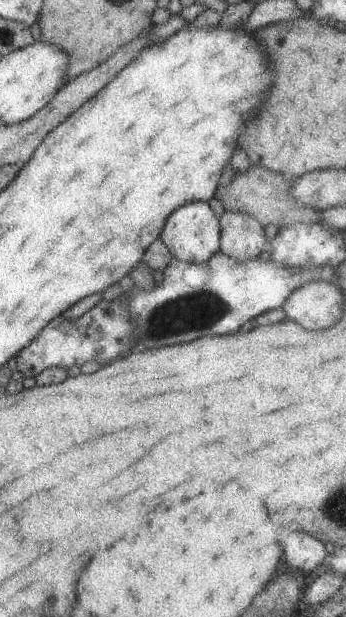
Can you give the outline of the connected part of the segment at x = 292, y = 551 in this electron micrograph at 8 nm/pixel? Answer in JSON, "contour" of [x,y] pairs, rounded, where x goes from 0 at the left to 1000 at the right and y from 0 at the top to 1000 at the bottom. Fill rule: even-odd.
{"contour":[[[835,864],[818,883],[832,921],[867,922],[876,932],[910,927],[910,919],[945,900],[936,882],[887,864]]]}

